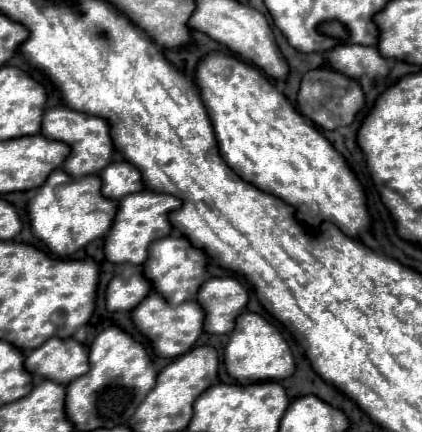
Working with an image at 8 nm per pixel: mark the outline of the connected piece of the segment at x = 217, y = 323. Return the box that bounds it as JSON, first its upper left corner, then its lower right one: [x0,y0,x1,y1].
[195,277,247,333]

